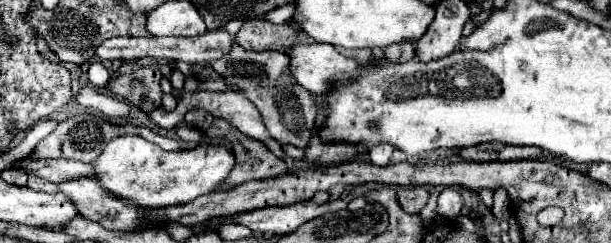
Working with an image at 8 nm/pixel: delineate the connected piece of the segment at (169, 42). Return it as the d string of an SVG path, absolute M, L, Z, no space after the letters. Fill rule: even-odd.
M214 29L214 31L206 31L206 35L198 35L194 39L182 39L182 37L114 37L114 39L106 39L98 49L96 49L96 57L100 61L136 61L142 57L154 57L154 59L166 59L166 61L186 61L186 63L208 63L208 61L216 61L222 55L226 55L232 49L232 35L222 31L222 29Z

